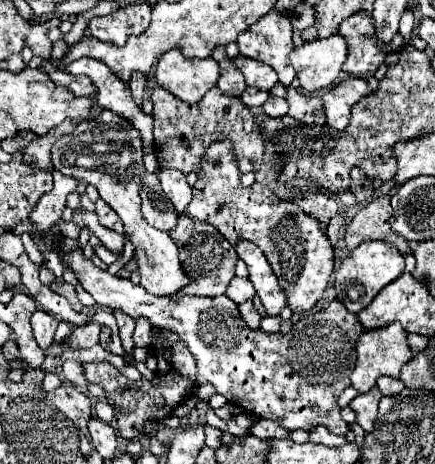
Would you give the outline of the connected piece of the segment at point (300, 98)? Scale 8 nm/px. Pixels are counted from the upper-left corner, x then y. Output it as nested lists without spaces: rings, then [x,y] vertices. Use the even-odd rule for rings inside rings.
[[[287,88],[287,102],[289,102],[289,116],[303,122],[303,124],[315,124],[325,126],[325,110],[319,96],[305,96],[297,92],[295,88]]]

